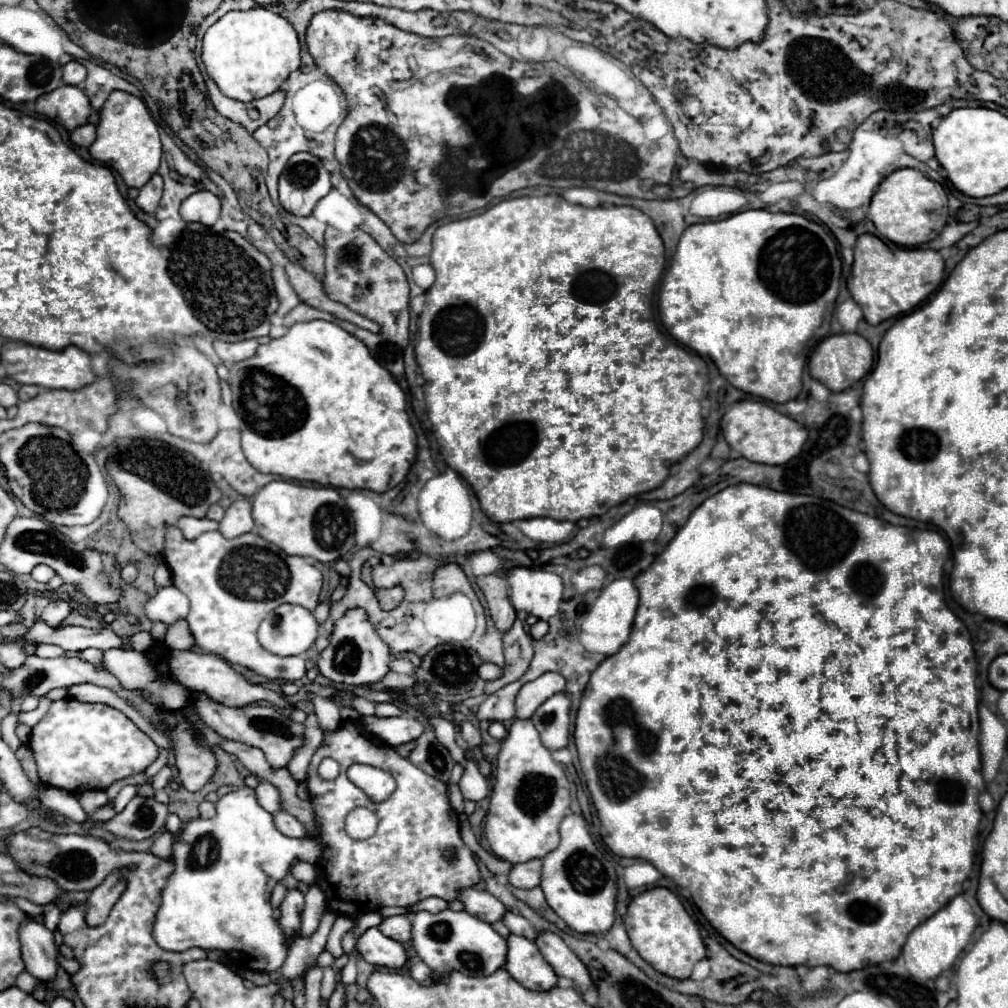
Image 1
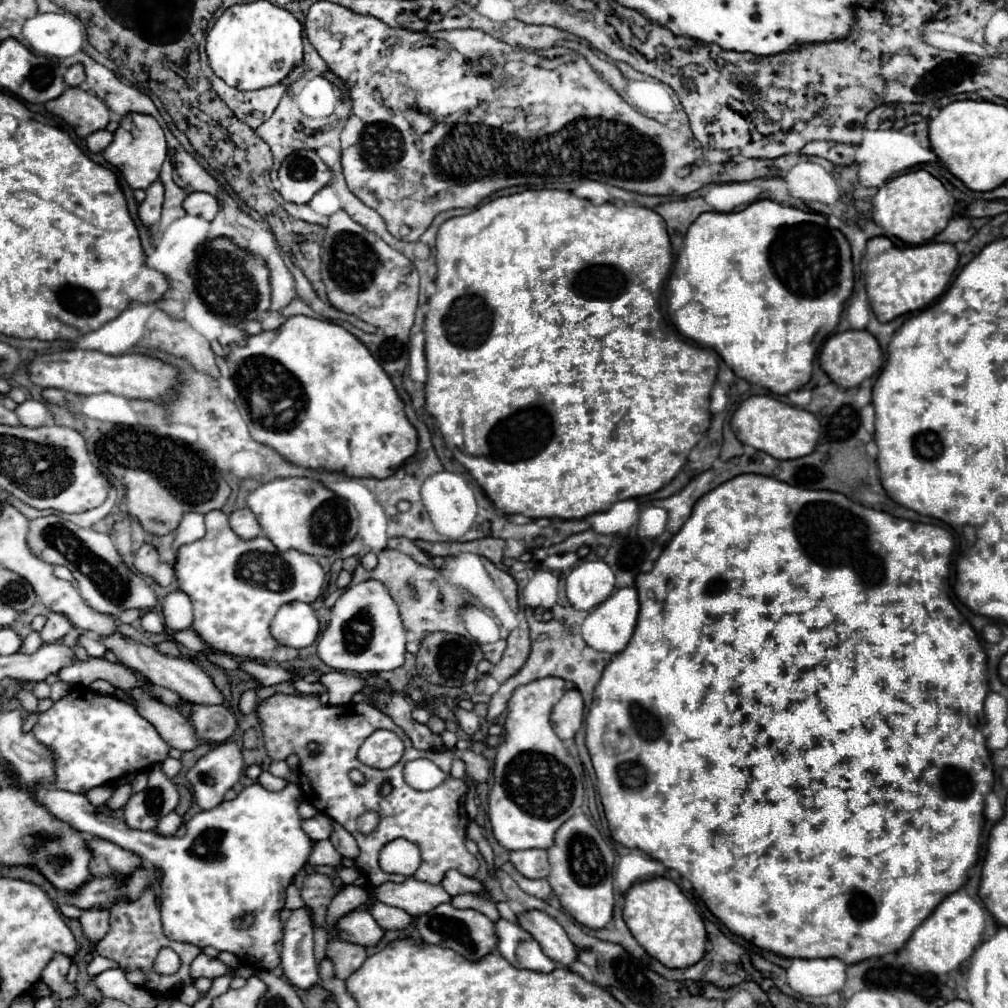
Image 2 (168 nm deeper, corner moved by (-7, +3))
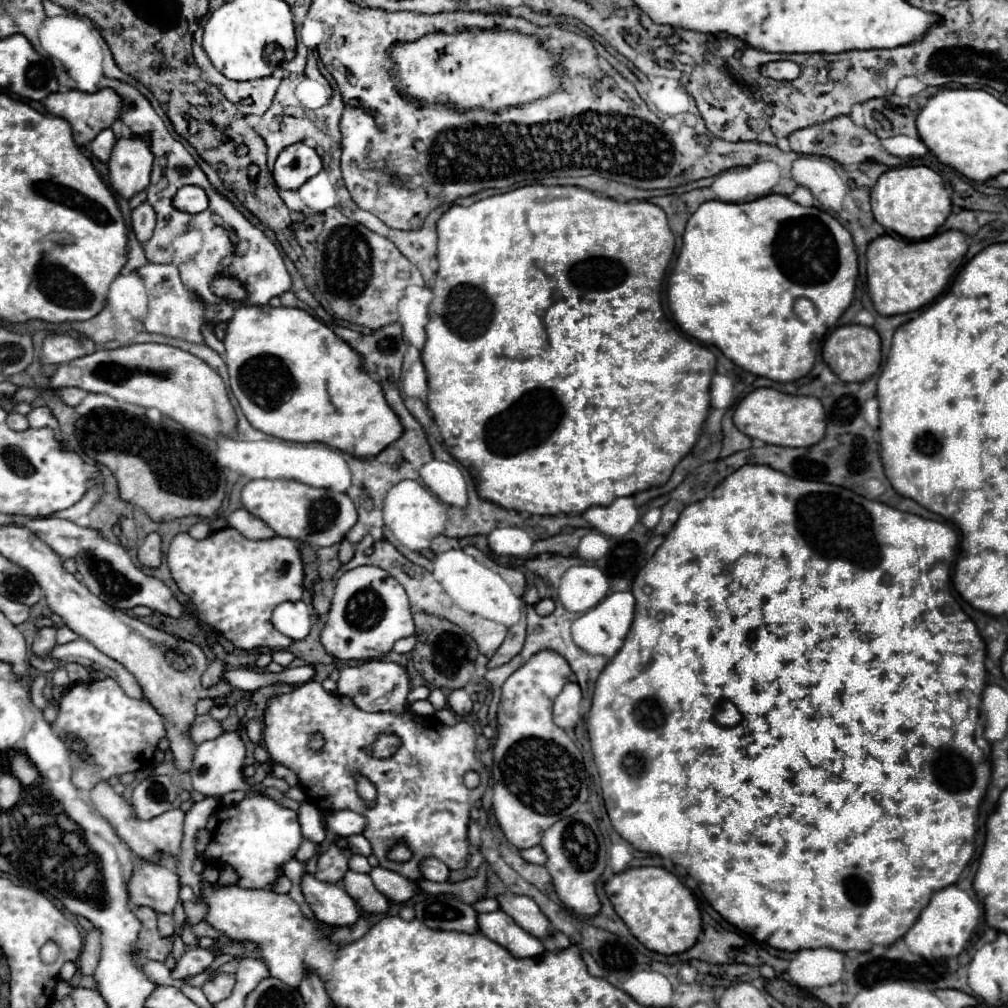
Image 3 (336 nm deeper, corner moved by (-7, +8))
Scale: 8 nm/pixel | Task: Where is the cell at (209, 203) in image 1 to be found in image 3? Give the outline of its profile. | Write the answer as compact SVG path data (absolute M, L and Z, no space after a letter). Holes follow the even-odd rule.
M181 187L173 197L173 205L179 211L187 211L195 215L209 207L209 199L201 187Z

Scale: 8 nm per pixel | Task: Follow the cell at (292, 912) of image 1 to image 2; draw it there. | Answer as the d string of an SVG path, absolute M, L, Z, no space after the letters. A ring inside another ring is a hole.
M293 910L283 936L281 968L287 980L301 990L311 990L319 982L313 956L313 924L307 910Z

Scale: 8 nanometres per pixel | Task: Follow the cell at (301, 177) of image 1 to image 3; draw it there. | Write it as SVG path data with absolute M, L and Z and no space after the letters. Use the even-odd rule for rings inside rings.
M295 143L283 149L283 153L279 153L273 177L279 189L297 191L319 171L323 171L323 163L317 151L305 143Z

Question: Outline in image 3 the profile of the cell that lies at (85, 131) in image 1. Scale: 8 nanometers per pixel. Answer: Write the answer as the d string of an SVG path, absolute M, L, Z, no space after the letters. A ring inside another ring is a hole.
M103 129L93 141L91 141L91 151L95 157L99 157L101 161L109 161L109 155L111 155L111 149L115 145L115 135L111 129Z

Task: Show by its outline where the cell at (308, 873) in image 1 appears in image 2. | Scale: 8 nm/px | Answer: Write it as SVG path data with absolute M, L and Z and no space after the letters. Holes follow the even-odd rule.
M317 840L313 844L311 856L309 856L309 864L311 866L325 864L325 866L339 868L339 866L343 866L343 856L333 848L333 844L329 840Z

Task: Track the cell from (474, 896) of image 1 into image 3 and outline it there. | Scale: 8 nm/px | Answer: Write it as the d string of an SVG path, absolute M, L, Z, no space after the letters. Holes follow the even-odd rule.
M435 857L423 861L421 871L423 871L423 877L429 879L429 881L447 881L449 879L449 873L451 873L449 867L443 861L435 859Z

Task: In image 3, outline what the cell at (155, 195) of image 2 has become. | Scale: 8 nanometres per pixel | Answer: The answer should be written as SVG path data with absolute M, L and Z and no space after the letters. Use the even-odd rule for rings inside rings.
M141 203L139 207L133 209L133 213L131 213L131 225L133 225L133 231L135 231L135 235L137 235L137 239L141 243L145 243L153 235L155 219L157 219L155 209L149 203Z

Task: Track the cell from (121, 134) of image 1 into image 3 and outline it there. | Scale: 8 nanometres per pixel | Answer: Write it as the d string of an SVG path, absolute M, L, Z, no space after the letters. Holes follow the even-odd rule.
M149 135L119 137L109 159L109 179L113 189L125 199L147 189L153 159Z

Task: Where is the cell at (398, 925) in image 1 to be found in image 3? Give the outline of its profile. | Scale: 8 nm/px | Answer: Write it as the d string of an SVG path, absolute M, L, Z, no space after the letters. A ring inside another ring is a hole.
M347 871L343 879L343 887L365 913L385 915L389 911L389 901L373 887L369 875Z

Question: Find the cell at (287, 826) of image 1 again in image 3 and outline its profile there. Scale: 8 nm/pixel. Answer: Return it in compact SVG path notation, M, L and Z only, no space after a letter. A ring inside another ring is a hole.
M333 811L325 817L325 825L331 833L335 833L339 837L347 837L347 835L361 833L365 829L365 819L359 813Z

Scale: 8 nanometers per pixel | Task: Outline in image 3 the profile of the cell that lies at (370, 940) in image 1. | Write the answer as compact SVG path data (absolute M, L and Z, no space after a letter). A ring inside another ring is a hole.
M305 875L301 887L305 901L319 921L331 927L351 927L359 921L361 909L341 885L321 883L313 875Z

